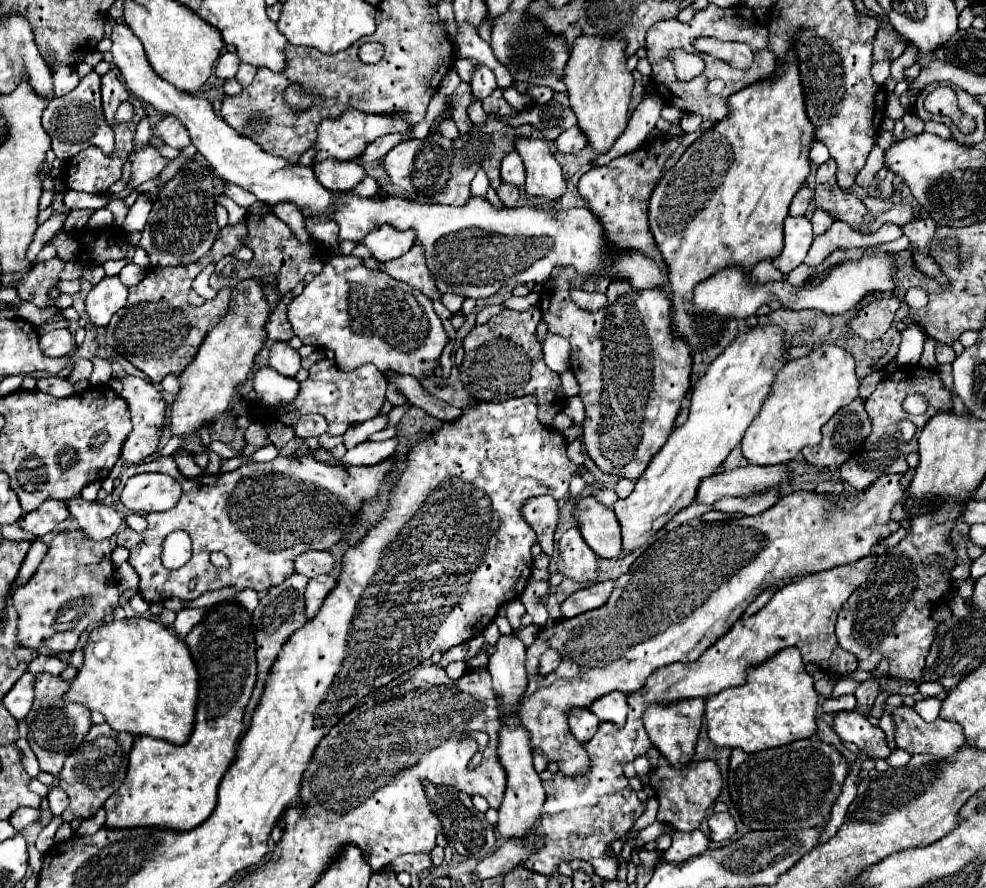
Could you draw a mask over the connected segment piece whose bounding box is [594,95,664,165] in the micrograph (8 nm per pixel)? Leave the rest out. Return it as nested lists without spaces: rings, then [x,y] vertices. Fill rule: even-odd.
[[[644,95],[644,99],[640,101],[640,105],[634,109],[630,117],[626,131],[616,139],[610,153],[594,159],[594,165],[606,165],[616,157],[636,151],[644,143],[646,135],[654,129],[656,121],[660,119],[662,109],[664,109],[664,101],[660,95]]]

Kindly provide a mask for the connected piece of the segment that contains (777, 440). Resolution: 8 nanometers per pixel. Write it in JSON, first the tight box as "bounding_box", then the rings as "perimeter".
{"bounding_box":[740,345,858,465],"perimeter":[[[820,345],[810,355],[802,359],[792,359],[784,365],[784,369],[776,375],[772,395],[764,401],[760,415],[746,429],[746,435],[740,443],[742,455],[750,465],[780,465],[792,461],[802,447],[818,445],[822,435],[820,429],[828,423],[842,407],[850,405],[858,397],[858,377],[854,373],[854,359],[848,351],[836,345]]]}

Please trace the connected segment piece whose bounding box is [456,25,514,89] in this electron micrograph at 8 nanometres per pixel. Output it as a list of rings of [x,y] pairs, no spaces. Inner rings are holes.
[[[464,25],[462,29],[458,29],[458,35],[456,35],[456,55],[458,57],[474,57],[478,63],[482,63],[488,69],[492,69],[500,89],[510,87],[512,81],[514,81],[510,71],[506,71],[506,67],[502,67],[502,63],[494,57],[492,47],[478,37],[478,29],[476,27]]]

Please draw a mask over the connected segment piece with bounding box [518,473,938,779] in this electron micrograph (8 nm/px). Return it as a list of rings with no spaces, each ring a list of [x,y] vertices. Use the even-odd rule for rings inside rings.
[[[888,473],[888,475],[880,475],[880,479],[876,479],[876,483],[872,483],[872,487],[868,487],[868,489],[866,489],[866,491],[862,491],[862,493],[844,493],[844,495],[838,495],[838,499],[836,499],[836,495],[820,495],[820,493],[814,493],[814,491],[796,491],[796,493],[790,493],[790,495],[784,495],[784,497],[782,497],[782,499],[780,499],[780,501],[778,501],[778,503],[776,503],[776,505],[774,505],[774,507],[770,507],[770,509],[766,509],[766,511],[764,511],[764,513],[760,513],[760,515],[754,515],[754,517],[738,517],[738,519],[732,519],[732,521],[722,521],[722,523],[700,523],[700,521],[694,521],[694,523],[684,523],[684,525],[680,525],[680,527],[678,527],[678,529],[672,529],[672,531],[668,531],[668,533],[666,533],[666,537],[662,537],[662,539],[658,539],[658,541],[654,541],[654,543],[652,543],[652,545],[650,545],[650,547],[648,547],[648,549],[646,549],[646,551],[644,551],[644,553],[642,553],[642,555],[640,555],[640,557],[638,557],[638,559],[636,559],[636,563],[634,563],[634,565],[632,565],[632,569],[630,569],[630,571],[628,571],[628,573],[624,573],[624,575],[620,575],[620,577],[618,577],[618,579],[616,579],[616,583],[614,583],[614,591],[612,591],[612,595],[610,595],[610,599],[608,599],[608,603],[604,603],[604,605],[602,605],[602,607],[598,607],[598,609],[592,609],[592,611],[588,611],[588,613],[582,613],[582,615],[578,615],[578,617],[572,617],[572,619],[560,619],[560,621],[558,621],[558,623],[554,623],[554,627],[546,627],[546,629],[542,629],[542,631],[540,631],[540,633],[538,633],[538,637],[536,637],[536,641],[534,641],[534,643],[532,643],[532,645],[530,645],[530,647],[528,647],[528,648],[527,648],[527,649],[526,649],[526,659],[525,659],[525,668],[526,668],[526,670],[527,670],[527,672],[528,672],[528,676],[529,676],[529,678],[530,678],[530,679],[529,679],[529,681],[528,681],[528,685],[527,685],[527,688],[526,688],[526,690],[525,690],[525,692],[524,692],[524,695],[522,695],[522,699],[520,699],[520,703],[518,703],[518,719],[520,719],[520,723],[522,723],[522,727],[524,727],[524,729],[526,729],[526,731],[528,731],[528,733],[530,733],[530,747],[532,747],[532,751],[538,751],[538,749],[540,749],[540,751],[542,751],[542,755],[544,755],[544,757],[546,757],[546,759],[548,759],[548,761],[552,761],[552,759],[554,759],[554,761],[556,761],[556,763],[558,763],[558,767],[560,767],[560,771],[562,771],[562,773],[564,773],[564,775],[566,775],[566,777],[572,777],[572,779],[576,779],[576,777],[584,777],[584,775],[588,775],[588,771],[590,771],[590,759],[588,759],[588,753],[586,753],[586,751],[584,751],[584,747],[582,747],[582,745],[580,745],[580,743],[578,743],[578,741],[576,741],[576,739],[574,739],[574,735],[572,735],[572,733],[570,733],[570,731],[568,731],[568,711],[570,711],[570,709],[572,709],[572,707],[584,707],[584,709],[586,709],[586,707],[590,707],[590,705],[592,705],[592,701],[594,701],[594,699],[600,699],[600,697],[602,697],[602,695],[606,695],[606,693],[612,693],[612,691],[622,691],[622,693],[626,693],[626,695],[630,695],[630,693],[634,693],[634,691],[638,691],[638,689],[640,689],[640,687],[644,687],[644,683],[646,683],[646,679],[648,679],[648,677],[650,677],[650,675],[652,675],[652,673],[654,673],[654,671],[656,671],[656,669],[660,669],[660,667],[666,667],[666,665],[670,665],[670,663],[676,663],[676,661],[694,661],[694,659],[698,659],[698,657],[700,657],[700,655],[702,655],[702,653],[704,653],[704,651],[706,651],[706,649],[708,649],[708,647],[710,647],[710,645],[714,645],[714,643],[716,643],[716,641],[718,641],[718,639],[720,639],[720,637],[722,637],[722,635],[724,635],[724,633],[726,633],[726,631],[728,631],[728,629],[730,629],[730,627],[732,627],[732,625],[734,625],[734,623],[736,623],[736,621],[738,621],[738,619],[740,619],[740,617],[742,617],[742,613],[744,613],[744,609],[746,609],[746,607],[748,607],[748,605],[750,605],[750,603],[752,603],[752,601],[754,601],[754,599],[756,599],[756,597],[758,597],[758,595],[760,595],[760,591],[764,591],[764,589],[768,589],[768,587],[772,587],[772,585],[778,585],[778,583],[790,583],[790,581],[794,581],[794,579],[798,579],[798,577],[802,577],[802,575],[808,575],[808,573],[818,573],[818,571],[826,571],[826,569],[832,569],[832,567],[836,567],[836,565],[846,565],[846,563],[852,563],[852,561],[856,561],[856,559],[862,559],[862,557],[866,557],[866,555],[870,555],[870,553],[872,553],[872,547],[874,547],[874,545],[876,545],[876,543],[880,543],[880,541],[882,541],[882,539],[886,539],[886,537],[888,537],[888,535],[892,535],[892,533],[894,533],[894,531],[896,531],[896,529],[898,529],[898,527],[900,527],[900,521],[894,521],[894,519],[892,519],[892,509],[894,509],[894,507],[896,507],[896,505],[902,505],[902,509],[904,509],[904,513],[906,513],[906,517],[910,517],[910,515],[912,515],[912,513],[928,513],[928,511],[932,511],[932,509],[934,509],[934,507],[936,507],[936,505],[938,505],[938,499],[932,499],[932,501],[922,501],[922,503],[918,503],[918,501],[916,501],[916,503],[914,503],[914,507],[912,507],[912,509],[908,509],[908,507],[906,507],[906,501],[908,501],[908,499],[906,499],[906,491],[908,491],[908,489],[906,489],[906,487],[902,487],[902,483],[900,483],[900,479],[902,479],[902,475],[900,475],[900,473]],[[546,647],[554,647],[554,649],[556,649],[556,651],[558,651],[558,653],[560,653],[560,655],[561,655],[561,659],[562,659],[562,660],[561,660],[561,663],[560,663],[560,665],[559,665],[559,666],[558,666],[558,668],[557,668],[557,670],[556,670],[556,673],[555,673],[555,672],[552,672],[552,673],[550,673],[550,674],[548,674],[548,675],[547,675],[547,677],[543,677],[543,678],[540,678],[540,677],[541,677],[541,676],[540,676],[540,673],[539,673],[539,668],[540,668],[540,667],[539,667],[539,659],[540,659],[540,655],[542,655],[542,653],[544,653],[544,651],[546,651]]]

